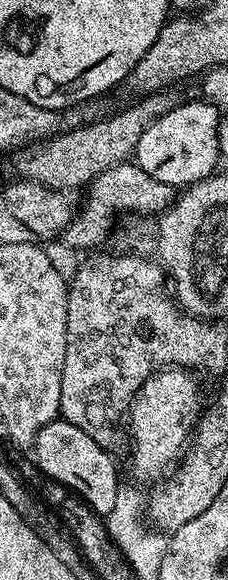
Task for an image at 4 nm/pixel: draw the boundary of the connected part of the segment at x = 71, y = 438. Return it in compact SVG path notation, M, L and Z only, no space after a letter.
M61 419L48 423L48 427L36 435L32 456L38 460L39 471L50 477L46 479L77 493L95 513L108 514L115 506L116 491L120 484L118 469L108 450L96 443L92 435L80 431L80 427Z

